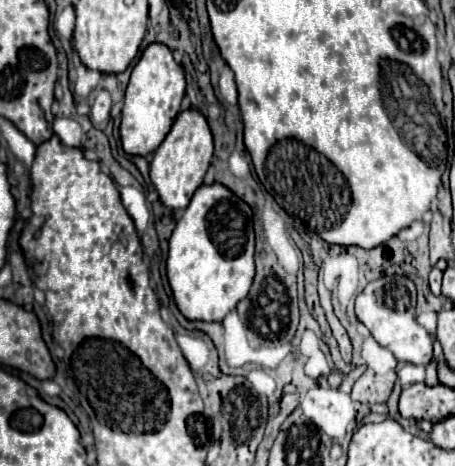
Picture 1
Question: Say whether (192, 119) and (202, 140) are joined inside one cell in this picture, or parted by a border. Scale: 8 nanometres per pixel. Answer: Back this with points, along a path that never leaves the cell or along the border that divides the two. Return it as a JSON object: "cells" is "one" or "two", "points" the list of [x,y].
{"cells":"one","points":[[200,127]]}

